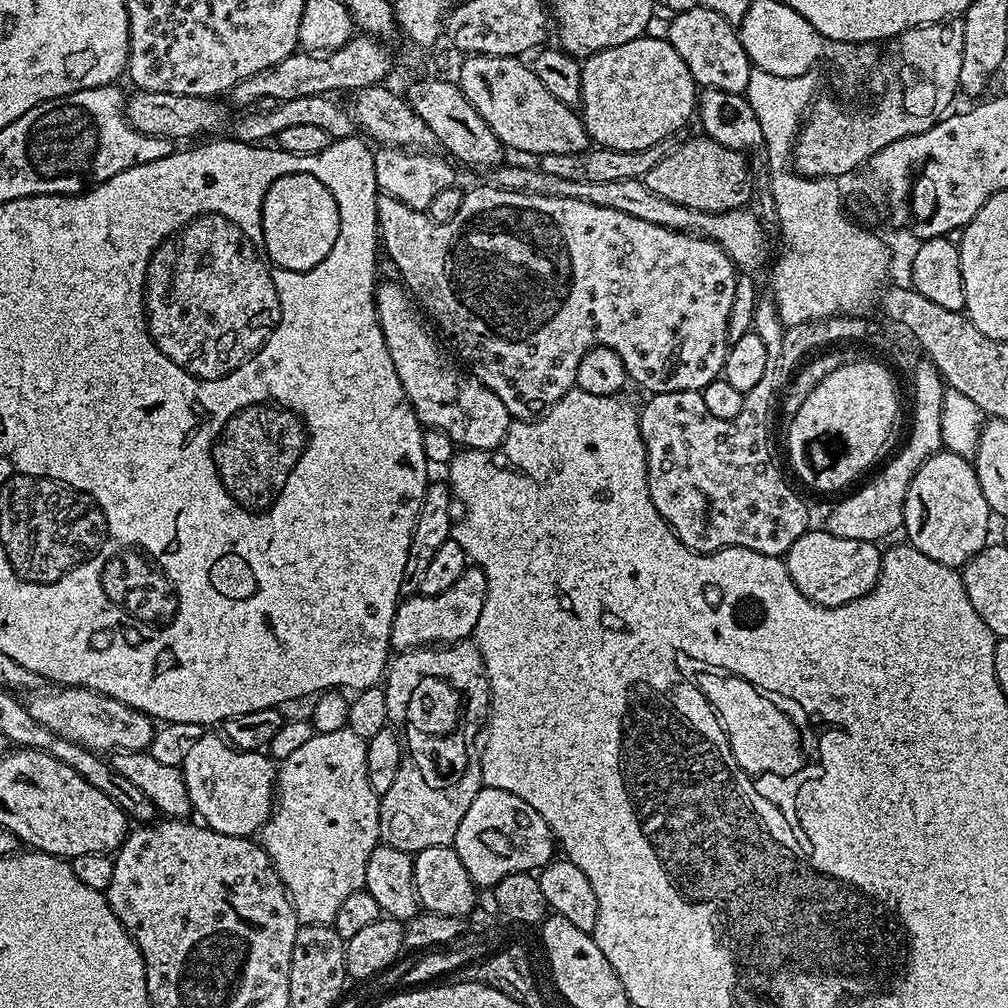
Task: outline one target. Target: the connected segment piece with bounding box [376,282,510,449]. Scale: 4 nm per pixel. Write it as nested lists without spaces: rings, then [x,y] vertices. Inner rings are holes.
[[[377,283],[376,313],[382,326],[382,334],[386,338],[386,348],[390,350],[390,358],[394,358],[394,370],[398,370],[398,382],[402,382],[402,390],[406,390],[406,398],[412,404],[414,414],[424,428],[437,428],[450,434],[457,446],[463,446],[465,449],[497,448],[504,441],[510,423],[506,406],[502,406],[502,398],[498,398],[494,390],[487,388],[471,371],[465,370],[451,355],[448,357],[440,349],[439,342],[432,337],[433,329],[424,325],[426,316],[421,305],[413,299],[403,283],[395,283]]]

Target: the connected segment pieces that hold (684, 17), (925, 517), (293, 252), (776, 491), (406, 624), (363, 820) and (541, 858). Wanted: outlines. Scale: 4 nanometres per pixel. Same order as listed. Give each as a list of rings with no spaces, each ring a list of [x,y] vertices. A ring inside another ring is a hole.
[[[697,6],[675,13],[668,21],[668,44],[678,50],[678,58],[686,62],[693,80],[701,89],[730,90],[747,93],[753,65],[743,49],[737,29],[722,14]]]
[[[941,450],[922,464],[910,482],[902,532],[908,535],[907,543],[922,550],[926,558],[960,570],[989,543],[988,516],[990,509],[978,486],[975,467],[965,457]]]
[[[278,153],[278,176],[274,177],[271,195],[281,196],[276,208],[280,211],[280,221],[273,223],[267,231],[266,242],[276,260],[308,272],[308,266],[316,266],[328,254],[338,230],[336,206],[326,192],[326,182],[316,182],[312,178],[312,166],[296,166],[294,154]]]
[[[765,382],[744,393],[742,414],[733,420],[716,420],[702,402],[700,392],[658,392],[647,397],[640,413],[640,437],[648,458],[648,489],[654,510],[672,527],[684,545],[695,552],[719,548],[745,548],[758,554],[784,558],[794,542],[809,530],[804,500],[784,481],[772,461],[768,445],[768,419],[777,385]]]
[[[469,566],[450,586],[450,590],[442,590],[442,594],[433,596],[409,595],[401,599],[396,606],[394,622],[390,626],[391,647],[397,653],[410,648],[426,648],[443,646],[467,641],[475,633],[478,617],[482,615],[482,606],[486,602],[486,574],[481,568]]]
[[[347,726],[329,732],[316,732],[290,758],[279,761],[276,774],[274,807],[264,823],[258,840],[272,859],[282,878],[288,899],[292,901],[297,921],[331,926],[338,918],[342,902],[361,891],[366,882],[366,862],[374,854],[380,839],[380,797],[366,774],[367,743]]]
[[[487,786],[481,787],[474,802],[470,802],[470,810],[466,810],[466,815],[462,817],[462,826],[458,826],[454,847],[480,890],[491,889],[511,872],[535,873],[551,864],[558,852],[557,841],[546,818],[542,818],[530,802],[506,790]]]

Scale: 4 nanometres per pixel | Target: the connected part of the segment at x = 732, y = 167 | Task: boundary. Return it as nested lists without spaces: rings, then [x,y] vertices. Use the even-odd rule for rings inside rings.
[[[697,134],[693,140],[684,140],[675,145],[671,154],[662,158],[650,174],[646,174],[643,182],[647,188],[654,190],[658,198],[666,198],[666,202],[678,202],[678,206],[686,206],[692,210],[703,212],[725,212],[735,208],[745,207],[752,196],[752,168],[748,165],[749,157],[738,150],[732,150],[730,146],[722,146],[714,142],[708,136]]]

